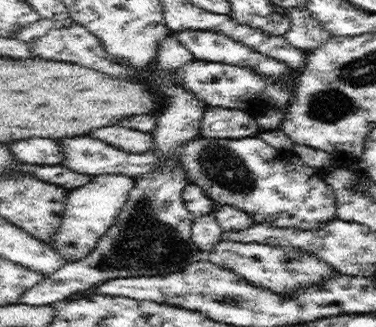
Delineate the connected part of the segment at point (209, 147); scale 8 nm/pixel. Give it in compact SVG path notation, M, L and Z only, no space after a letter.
M202 136L194 141L186 143L184 147L185 149L179 151L179 154L181 155L183 166L189 171L191 183L203 187L220 205L241 207L244 211L247 211L250 215L255 217L256 223L269 223L270 226L274 225L274 227L298 228L298 230L318 230L325 221L337 218L337 195L335 191L329 186L325 179L320 179L320 177L318 177L319 169L306 165L306 163L300 159L300 155L296 155L292 150L278 149L277 147L274 147L273 144L268 143L265 139L262 139L259 136L242 139L218 139Z

